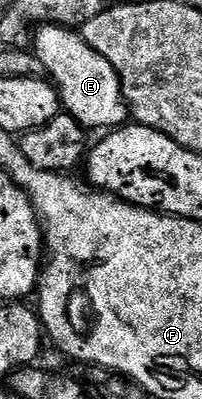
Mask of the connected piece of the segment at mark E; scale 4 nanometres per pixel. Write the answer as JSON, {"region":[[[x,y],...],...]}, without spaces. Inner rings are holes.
{"region":[[[40,26],[33,34],[32,50],[43,72],[52,80],[65,114],[71,115],[79,125],[87,129],[117,129],[127,122],[126,98],[116,69],[92,45],[85,43],[77,30]]]}

